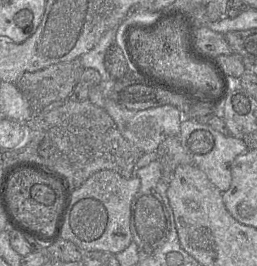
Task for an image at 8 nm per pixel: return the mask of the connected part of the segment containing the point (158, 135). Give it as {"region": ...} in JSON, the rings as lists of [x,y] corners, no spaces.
{"region":[[[106,97],[102,108],[113,119],[121,135],[142,153],[156,151],[166,138],[180,134],[183,115],[174,106],[129,110]]]}

